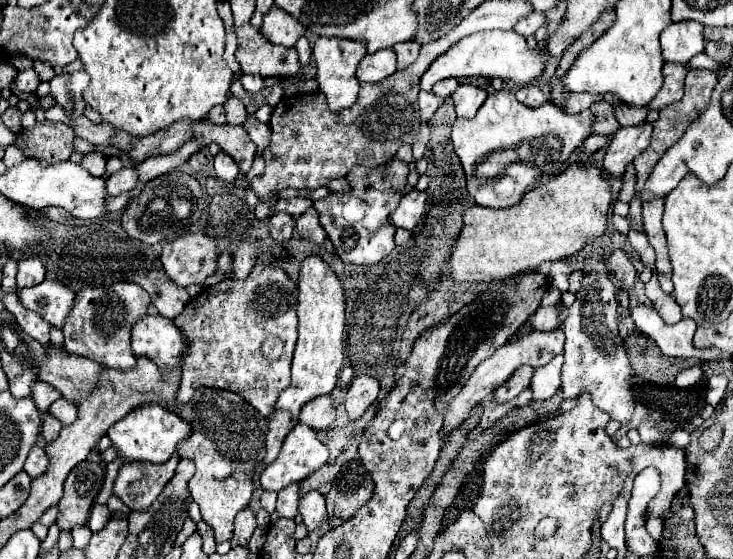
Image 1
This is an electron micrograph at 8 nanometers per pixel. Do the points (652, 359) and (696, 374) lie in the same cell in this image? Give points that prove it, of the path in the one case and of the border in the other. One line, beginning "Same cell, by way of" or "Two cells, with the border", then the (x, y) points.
Two cells, with the border (673, 385), (676, 376), (682, 370), (685, 370), (686, 368), (691, 368), (692, 366), (703, 366)

